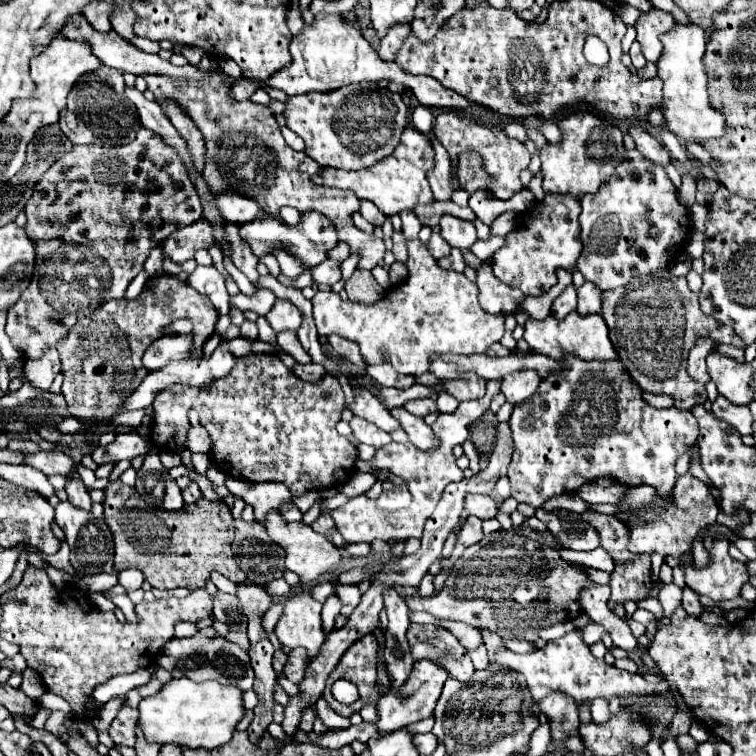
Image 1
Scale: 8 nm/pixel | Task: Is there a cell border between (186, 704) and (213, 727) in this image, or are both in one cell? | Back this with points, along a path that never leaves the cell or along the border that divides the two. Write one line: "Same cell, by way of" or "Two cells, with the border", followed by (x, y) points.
Same cell, by way of (203, 714)

